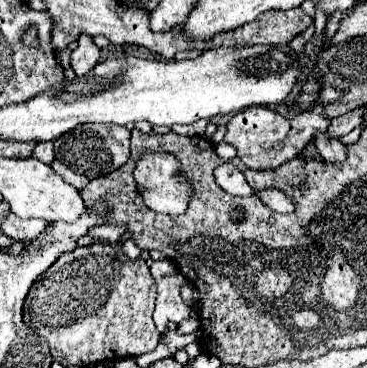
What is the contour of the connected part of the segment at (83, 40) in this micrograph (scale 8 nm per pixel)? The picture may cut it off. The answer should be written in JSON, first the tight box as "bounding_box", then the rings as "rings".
{"bounding_box":[72,35,100,75],"rings":[[[80,35],[78,47],[72,51],[72,69],[76,75],[84,75],[100,61],[100,49],[94,45],[90,35]]]}

